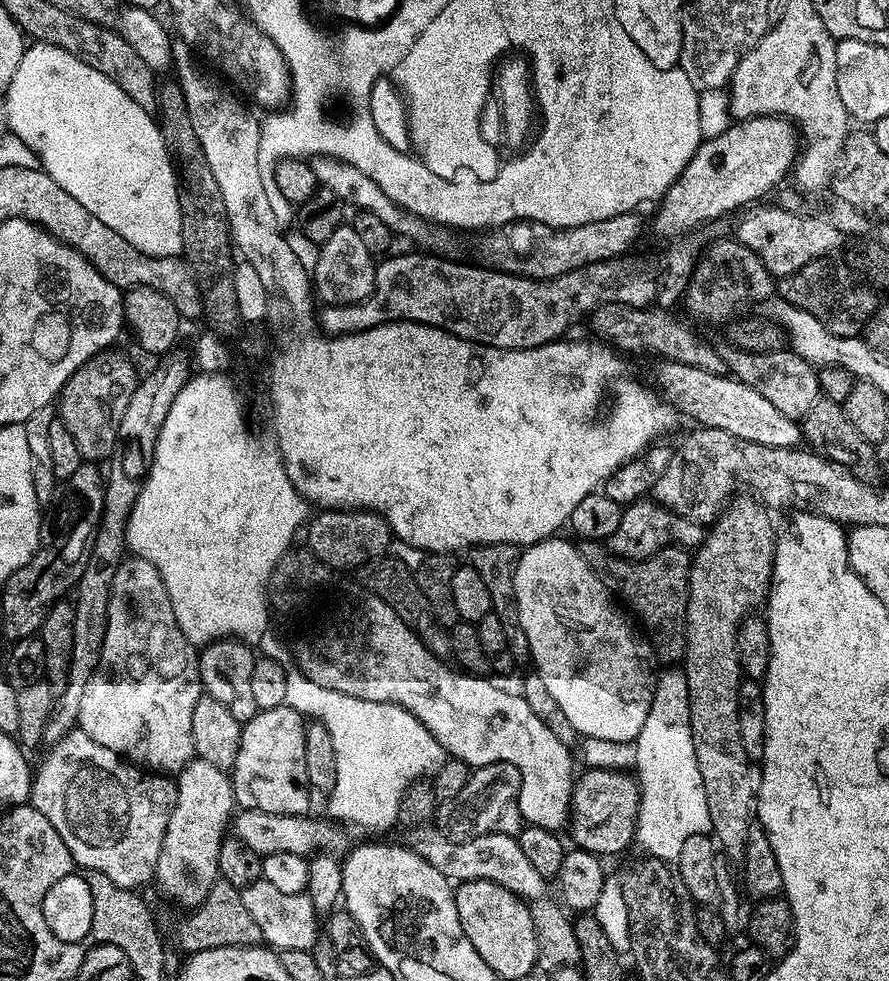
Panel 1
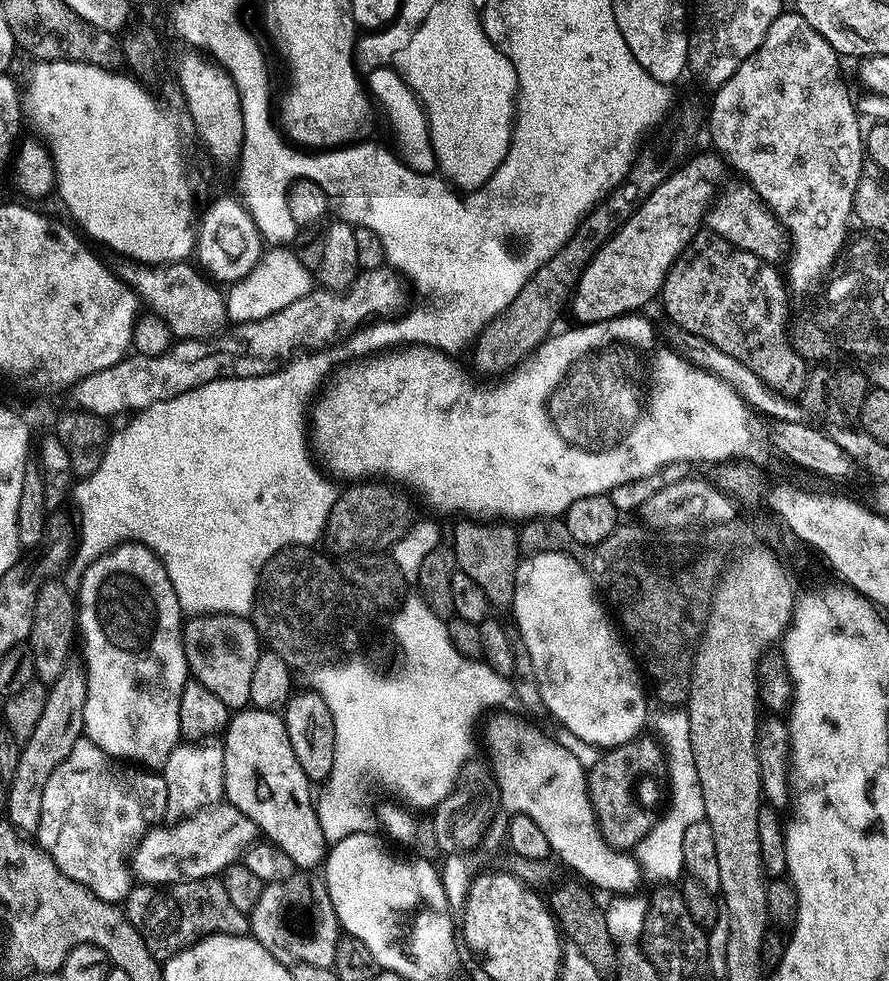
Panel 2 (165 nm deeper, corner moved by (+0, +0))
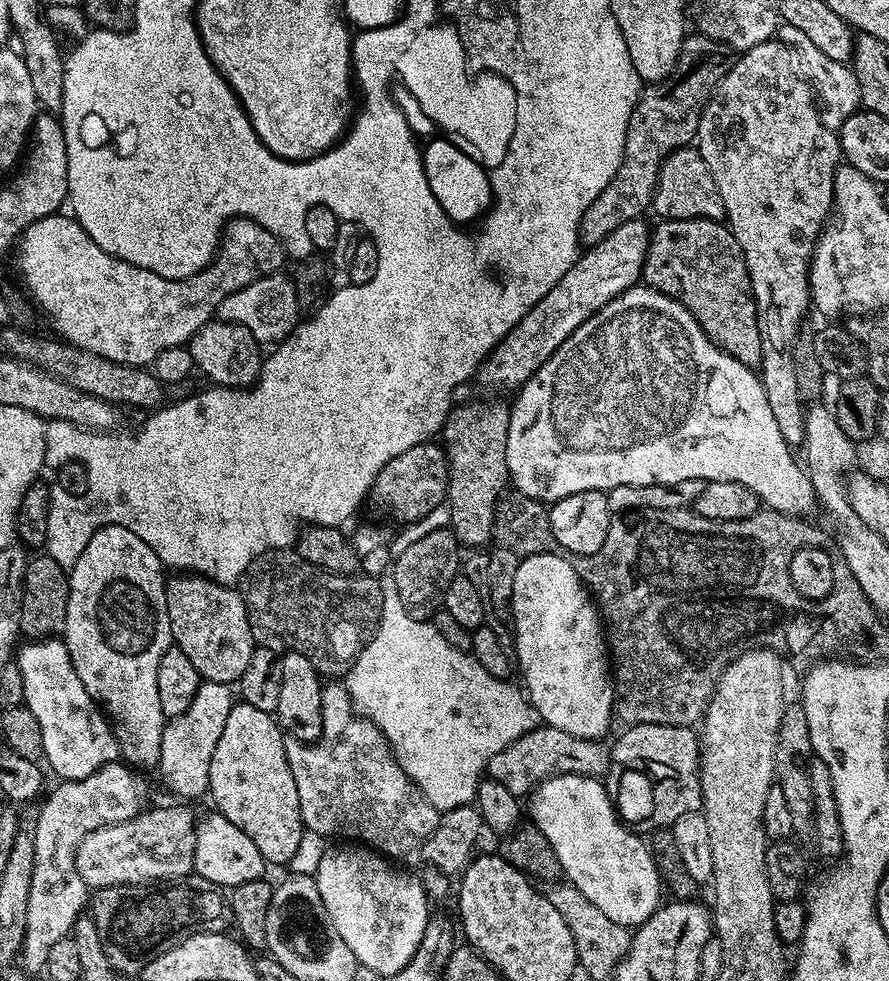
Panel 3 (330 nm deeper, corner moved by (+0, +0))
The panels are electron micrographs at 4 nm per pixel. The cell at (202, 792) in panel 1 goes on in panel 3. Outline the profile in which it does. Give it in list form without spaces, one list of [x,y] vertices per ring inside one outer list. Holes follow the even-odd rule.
[[[204,682],[198,694],[194,694],[194,702],[190,702],[189,708],[165,723],[158,773],[174,795],[196,800],[208,792],[210,758],[214,758],[214,746],[218,746],[218,738],[222,738],[222,729],[233,703],[234,692],[229,685]]]

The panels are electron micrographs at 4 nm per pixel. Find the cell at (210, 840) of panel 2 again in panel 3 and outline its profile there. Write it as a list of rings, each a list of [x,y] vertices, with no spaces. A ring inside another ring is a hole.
[[[151,808],[126,822],[102,826],[76,845],[76,872],[89,889],[178,880],[193,871],[198,820],[188,808]]]

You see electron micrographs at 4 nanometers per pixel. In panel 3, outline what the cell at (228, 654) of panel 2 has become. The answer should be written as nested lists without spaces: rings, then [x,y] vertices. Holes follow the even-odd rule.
[[[176,574],[165,583],[164,589],[173,645],[190,658],[201,681],[235,685],[246,670],[254,647],[248,611],[239,591],[195,574]]]

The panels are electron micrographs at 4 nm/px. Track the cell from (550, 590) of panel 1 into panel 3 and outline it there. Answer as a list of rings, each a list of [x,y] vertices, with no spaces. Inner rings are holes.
[[[543,552],[518,566],[510,593],[510,620],[516,623],[514,656],[519,671],[524,671],[526,695],[541,721],[549,728],[566,730],[566,734],[595,740],[614,724],[614,684],[610,679],[606,628],[584,581],[576,573],[575,563],[563,558],[568,559],[555,552]]]

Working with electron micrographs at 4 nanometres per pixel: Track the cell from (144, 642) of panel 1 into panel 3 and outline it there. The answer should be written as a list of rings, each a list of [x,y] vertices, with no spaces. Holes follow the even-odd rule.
[[[106,525],[97,530],[90,538],[90,542],[86,544],[86,550],[82,550],[78,562],[70,570],[68,577],[66,626],[62,633],[64,645],[68,647],[68,653],[74,662],[74,670],[78,670],[78,678],[82,678],[82,686],[86,686],[90,698],[100,705],[104,715],[108,717],[112,725],[112,733],[116,735],[119,755],[136,770],[155,769],[159,765],[162,734],[166,723],[166,718],[162,714],[162,705],[158,703],[158,662],[162,658],[162,654],[166,654],[166,650],[173,647],[173,642],[170,614],[166,614],[166,590],[164,589],[166,575],[164,576],[164,568],[165,565],[158,558],[158,554],[154,550],[150,550],[150,546],[146,546],[146,542],[142,542],[142,538],[138,538],[138,534],[134,534],[122,526]]]

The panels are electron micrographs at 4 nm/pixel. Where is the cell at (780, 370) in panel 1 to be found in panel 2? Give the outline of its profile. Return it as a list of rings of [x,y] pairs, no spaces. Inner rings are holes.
[[[707,230],[697,231],[692,240],[682,250],[682,254],[670,266],[664,284],[660,288],[659,303],[664,303],[664,312],[681,328],[681,333],[698,338],[706,338],[718,350],[730,354],[730,358],[738,358],[766,386],[770,386],[778,394],[799,397],[804,389],[805,378],[809,371],[806,361],[794,351],[790,339],[790,319],[788,320],[788,296],[786,280],[775,272],[769,261],[758,258]]]

